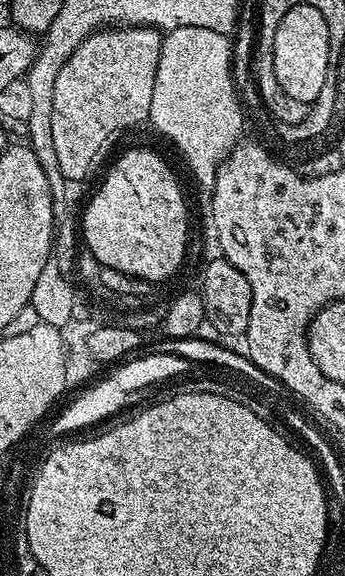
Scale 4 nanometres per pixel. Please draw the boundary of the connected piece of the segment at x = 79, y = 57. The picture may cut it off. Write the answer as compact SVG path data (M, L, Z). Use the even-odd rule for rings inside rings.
M104 27L89 34L77 51L69 55L65 67L57 71L53 83L53 148L57 151L61 175L65 175L68 182L75 183L90 171L95 156L114 133L131 129L150 118L153 83L157 79L163 39L164 34L154 27Z

